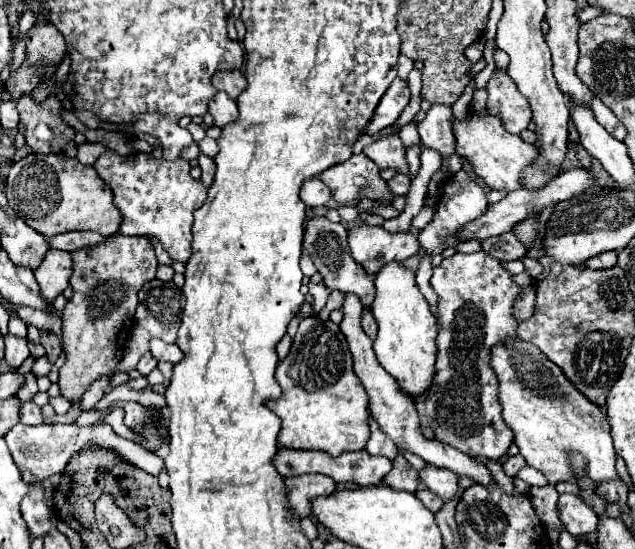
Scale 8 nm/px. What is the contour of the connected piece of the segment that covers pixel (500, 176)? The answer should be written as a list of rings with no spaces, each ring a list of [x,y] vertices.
[[[468,110],[466,118],[464,120],[456,120],[452,118],[452,132],[454,132],[454,138],[456,138],[456,154],[462,156],[464,160],[468,160],[468,164],[472,166],[474,174],[478,178],[482,178],[486,182],[488,188],[494,188],[494,190],[518,190],[520,188],[520,172],[532,164],[538,156],[538,148],[534,144],[526,144],[520,136],[516,134],[510,134],[502,120],[498,118],[498,114],[492,114],[492,112],[484,112],[484,114],[478,114],[476,110]]]

